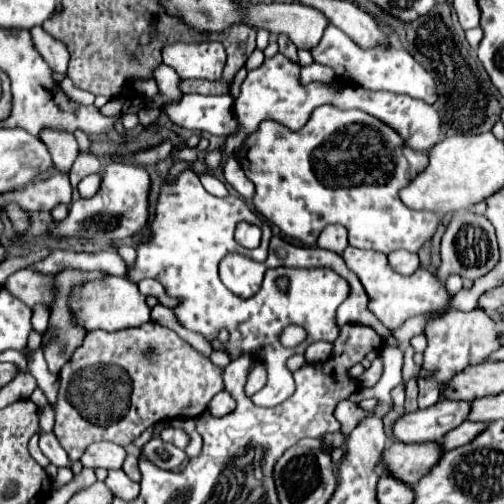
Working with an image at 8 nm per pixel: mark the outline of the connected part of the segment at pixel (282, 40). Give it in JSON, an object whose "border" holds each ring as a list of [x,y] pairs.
{"border":[[[279,35],[279,53],[281,55],[285,55],[285,57],[289,57],[291,61],[299,61],[297,59],[297,47],[293,45],[293,41],[287,37],[287,35]]]}

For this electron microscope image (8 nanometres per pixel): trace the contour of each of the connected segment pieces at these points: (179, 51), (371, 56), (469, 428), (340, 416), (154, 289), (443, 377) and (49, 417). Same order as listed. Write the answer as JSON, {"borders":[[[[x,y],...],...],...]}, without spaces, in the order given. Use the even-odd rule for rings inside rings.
{"borders":[[[[203,41],[203,43],[173,43],[163,49],[163,63],[173,67],[181,79],[209,79],[215,81],[221,77],[225,67],[225,49],[217,41]]],[[[329,25],[325,29],[323,39],[319,45],[311,51],[313,59],[321,65],[327,65],[335,71],[335,81],[343,85],[361,85],[371,91],[393,91],[393,93],[405,93],[413,99],[421,99],[425,103],[435,103],[437,101],[437,87],[433,77],[403,49],[361,49],[351,37],[347,37],[341,29],[335,25]]],[[[465,421],[465,423],[459,425],[457,429],[451,429],[451,433],[445,433],[443,439],[439,441],[439,445],[441,445],[443,451],[461,447],[461,445],[469,443],[471,439],[475,439],[475,435],[479,435],[483,429],[485,429],[485,423],[471,423],[471,421]]],[[[339,401],[339,405],[335,407],[335,419],[341,423],[341,431],[343,431],[345,435],[349,435],[351,429],[353,429],[363,417],[367,417],[367,413],[361,411],[361,409],[359,409],[355,403],[351,403],[351,401]]],[[[143,279],[141,283],[139,283],[139,291],[143,293],[143,295],[153,295],[153,297],[161,297],[161,295],[165,295],[165,289],[163,289],[163,285],[159,283],[159,281],[155,281],[155,279]]],[[[451,309],[443,315],[437,315],[433,321],[427,323],[425,335],[427,335],[427,349],[423,367],[435,371],[435,377],[441,387],[457,371],[463,371],[469,363],[481,363],[491,351],[499,349],[495,321],[483,309],[475,309],[471,313],[461,313]]],[[[47,405],[45,409],[41,409],[41,415],[39,415],[39,429],[41,431],[53,431],[53,419],[55,413],[53,413],[53,407]]]]}

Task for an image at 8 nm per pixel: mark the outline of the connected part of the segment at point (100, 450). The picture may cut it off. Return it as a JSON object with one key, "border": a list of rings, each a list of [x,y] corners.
{"border":[[[93,443],[83,453],[83,467],[103,467],[103,469],[121,469],[127,453],[115,443]]]}

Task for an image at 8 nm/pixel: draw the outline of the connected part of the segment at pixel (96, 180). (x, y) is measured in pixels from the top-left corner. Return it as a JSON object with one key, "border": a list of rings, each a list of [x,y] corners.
{"border":[[[101,173],[87,175],[87,177],[79,183],[79,193],[81,193],[81,197],[93,197],[93,195],[99,191],[99,185],[101,185]]]}

